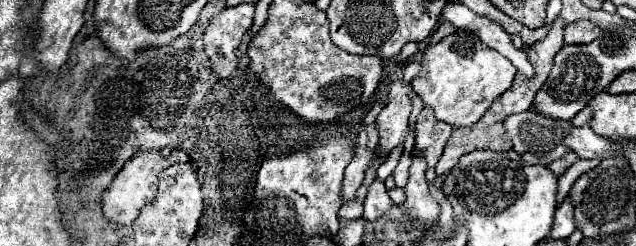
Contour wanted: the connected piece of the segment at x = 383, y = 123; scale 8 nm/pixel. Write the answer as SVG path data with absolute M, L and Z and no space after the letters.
M393 80L389 86L387 106L377 116L375 128L379 132L379 144L385 150L393 150L403 142L403 134L409 126L411 114L411 94L415 94L413 86L405 86L403 80Z

